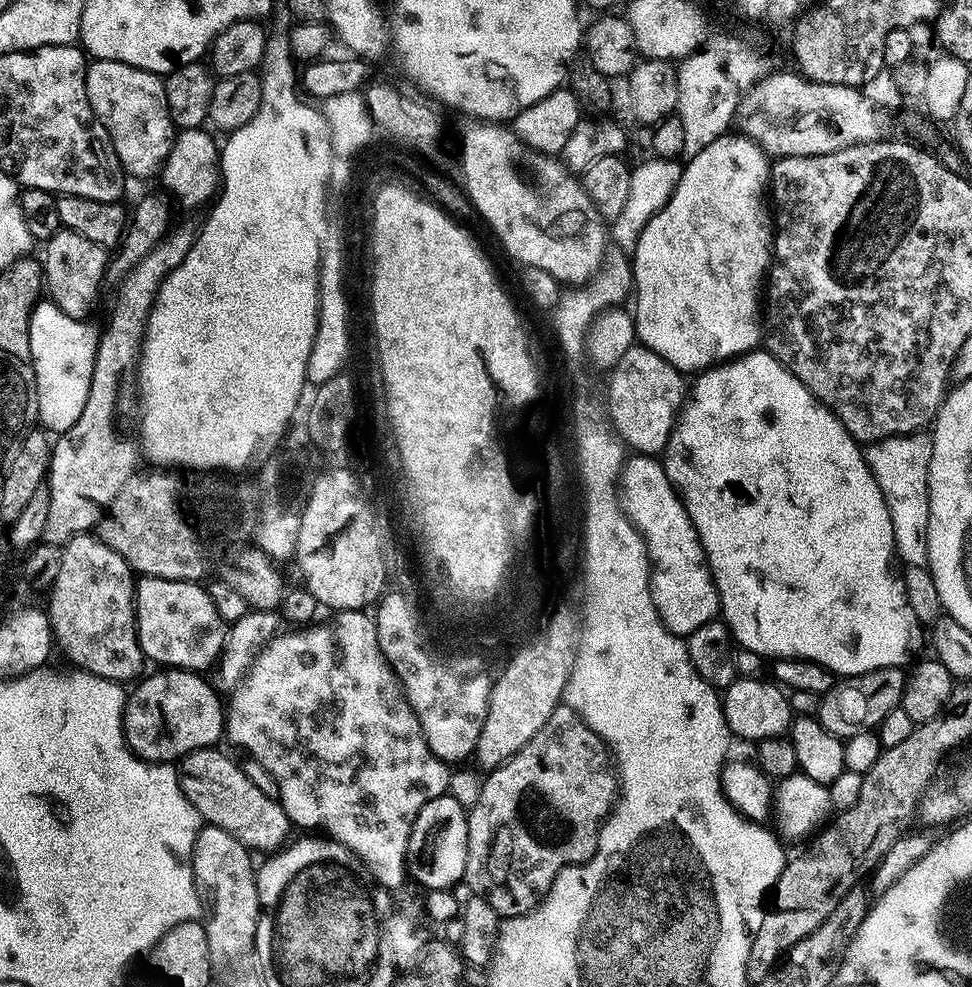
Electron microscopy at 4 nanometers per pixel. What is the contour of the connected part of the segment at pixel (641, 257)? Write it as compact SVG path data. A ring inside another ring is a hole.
M732 135L721 136L712 145L706 146L696 157L687 161L684 177L681 178L676 193L670 198L669 204L642 230L634 253L636 339L643 347L654 350L654 354L666 358L670 366L685 374L699 374L708 371L709 368L727 364L728 361L736 360L739 356L747 356L748 353L757 351L762 344L762 293L765 291L766 277L774 259L774 220L770 215L769 201L766 199L766 189L770 184L770 157L747 136Z

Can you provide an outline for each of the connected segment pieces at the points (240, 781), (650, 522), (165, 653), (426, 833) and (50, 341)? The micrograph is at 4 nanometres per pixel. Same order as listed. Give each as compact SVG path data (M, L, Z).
M216 748L198 750L184 757L179 765L180 785L188 801L198 810L205 825L228 831L253 853L275 854L289 843L294 825L275 795L252 792L256 784L224 752Z
M636 454L624 465L618 495L629 522L644 535L653 567L652 600L660 612L660 619L676 636L692 636L694 630L708 624L708 604L719 605L720 595L700 535L686 506L680 501L680 493L673 488L659 459Z
M141 579L136 586L136 629L140 631L140 645L145 657L165 669L182 668L189 672L207 673L220 663L227 646L229 625L218 614L207 587L196 582L170 582L169 580Z
M449 794L447 796L439 796L434 802L430 802L427 806L420 811L418 818L414 822L414 830L410 834L410 850L408 851L408 871L413 881L417 880L418 883L424 887L428 892L447 892L455 889L455 884L460 879L465 879L468 876L468 812L463 808L458 801L454 798L455 795Z
M49 300L40 301L32 312L30 350L38 386L39 423L49 433L64 435L86 410L101 338L99 327L91 324L67 317Z

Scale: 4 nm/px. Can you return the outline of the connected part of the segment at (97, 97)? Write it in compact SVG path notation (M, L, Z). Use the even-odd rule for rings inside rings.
M98 60L88 66L88 97L96 119L110 134L120 166L129 177L152 176L164 167L178 129L170 118L165 81L122 62Z

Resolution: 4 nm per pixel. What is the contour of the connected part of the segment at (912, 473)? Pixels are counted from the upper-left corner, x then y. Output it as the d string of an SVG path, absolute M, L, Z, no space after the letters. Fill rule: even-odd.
M928 434L895 436L871 445L866 455L874 478L888 503L894 522L897 557L907 567L928 568L928 527L930 526L930 462L934 454L933 437Z

